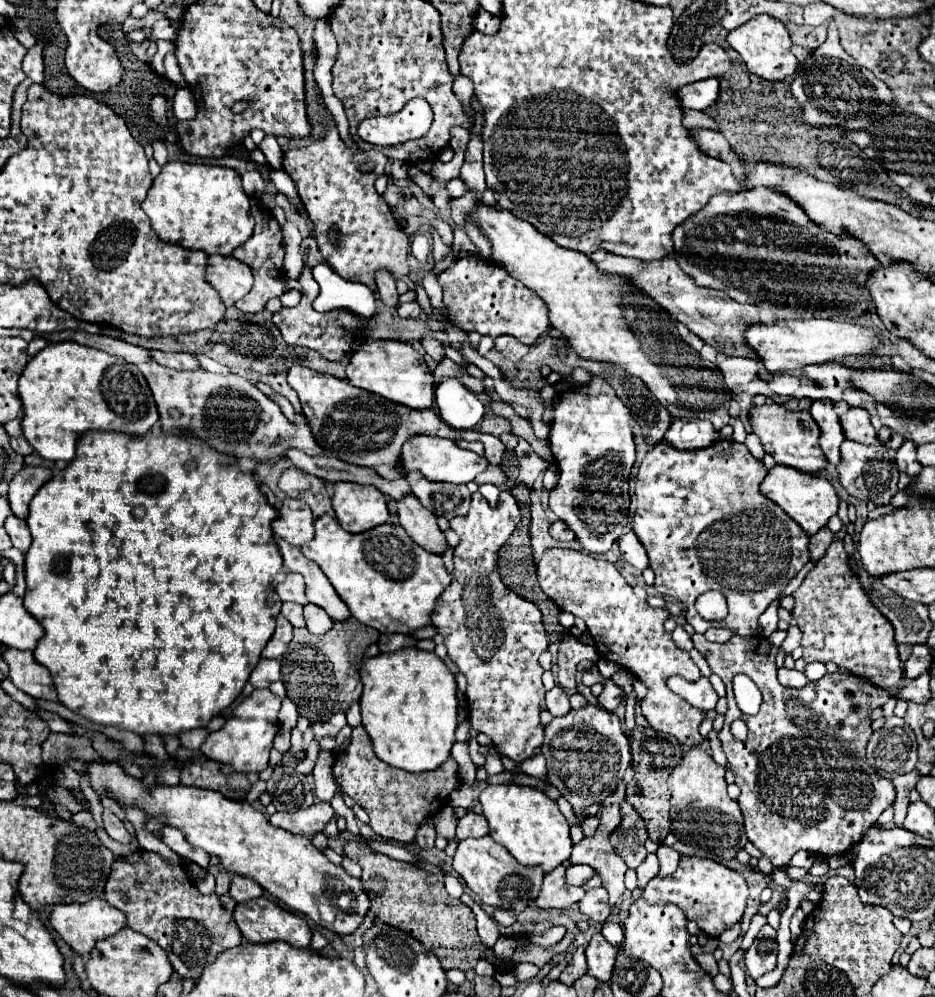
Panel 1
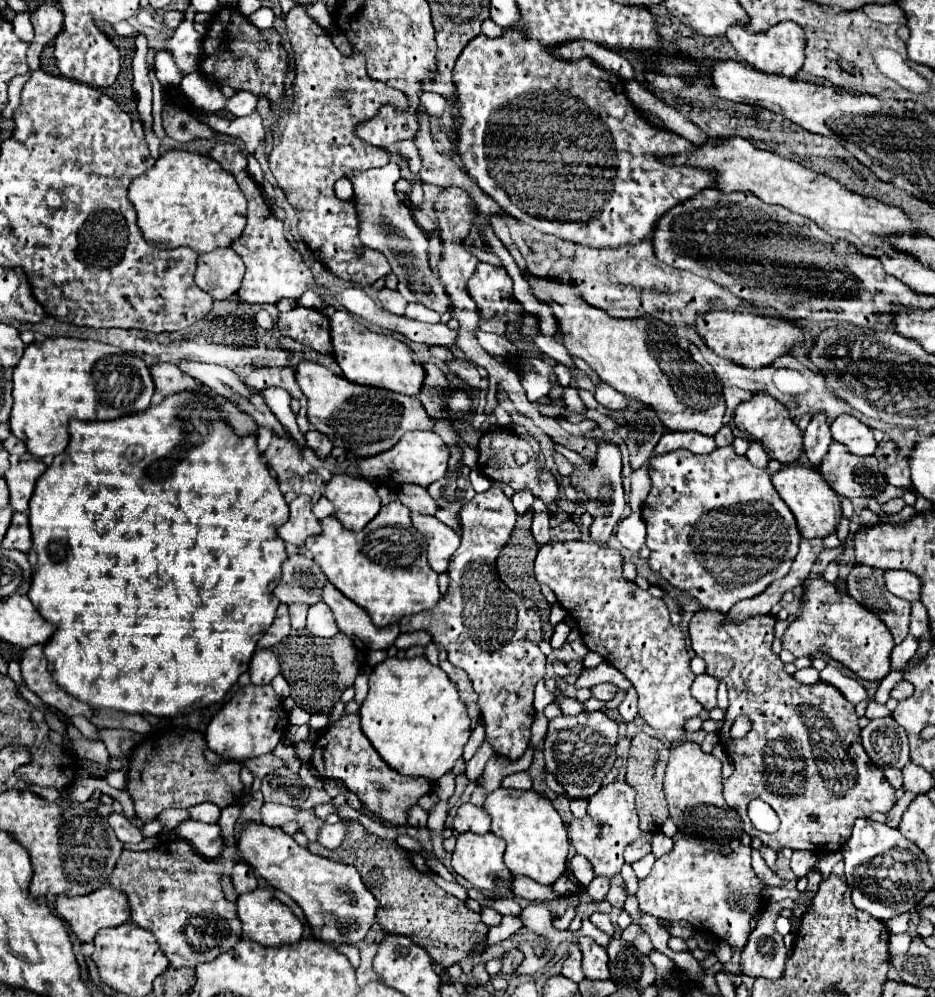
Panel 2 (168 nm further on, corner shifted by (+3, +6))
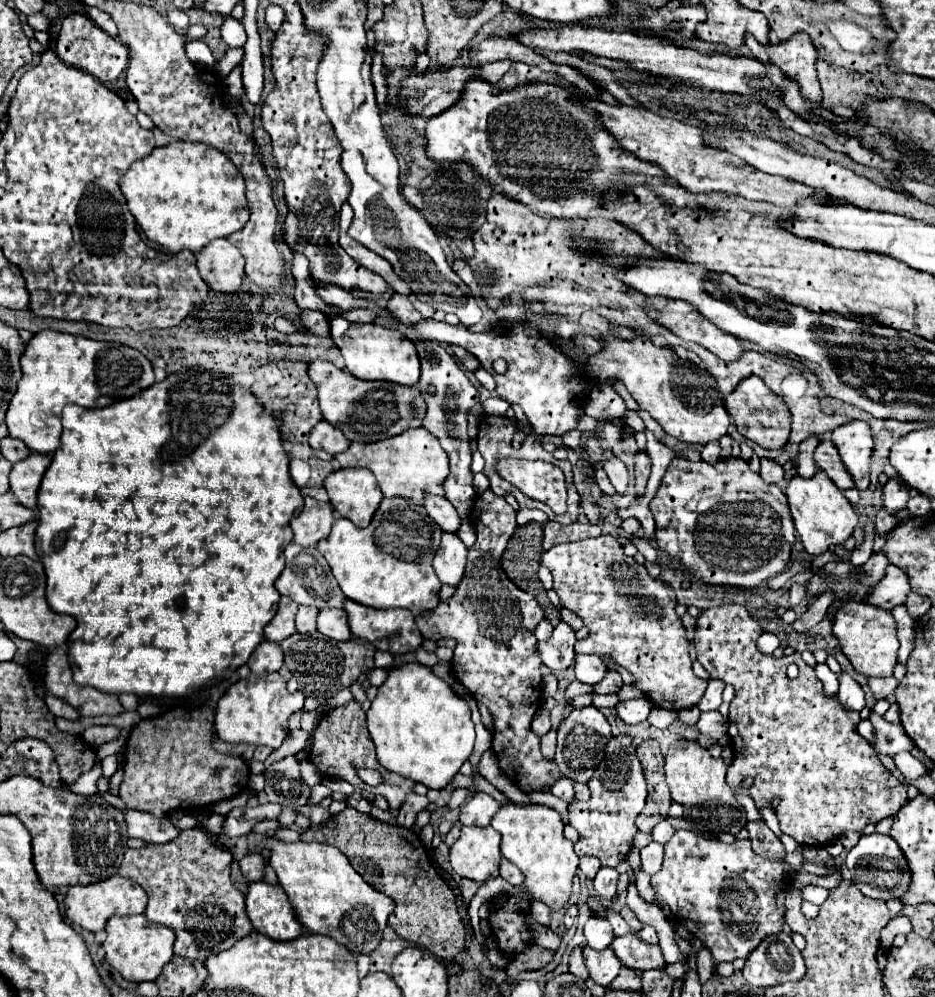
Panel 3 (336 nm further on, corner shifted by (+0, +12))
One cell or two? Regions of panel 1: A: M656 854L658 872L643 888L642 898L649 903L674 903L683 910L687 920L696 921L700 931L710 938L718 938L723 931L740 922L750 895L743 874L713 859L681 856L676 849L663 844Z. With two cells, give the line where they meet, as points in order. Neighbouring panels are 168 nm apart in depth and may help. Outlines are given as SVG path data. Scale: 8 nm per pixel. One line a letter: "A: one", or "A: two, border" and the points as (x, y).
A: two, border (681, 856), (676, 868), (670, 874), (663, 878), (654, 878)

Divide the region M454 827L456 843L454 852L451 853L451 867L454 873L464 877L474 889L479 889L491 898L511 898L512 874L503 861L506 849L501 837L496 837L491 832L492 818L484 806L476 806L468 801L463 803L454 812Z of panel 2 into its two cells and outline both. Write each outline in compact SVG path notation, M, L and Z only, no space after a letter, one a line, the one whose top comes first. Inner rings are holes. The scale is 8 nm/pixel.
M468 801L463 803L454 812L455 835L471 832L474 834L485 834L491 832L492 818L484 806L476 806Z
M471 832L457 834L454 852L451 853L451 867L454 873L464 877L474 889L479 889L491 898L511 898L512 874L503 861L506 849L501 837L496 837L492 832L474 834Z

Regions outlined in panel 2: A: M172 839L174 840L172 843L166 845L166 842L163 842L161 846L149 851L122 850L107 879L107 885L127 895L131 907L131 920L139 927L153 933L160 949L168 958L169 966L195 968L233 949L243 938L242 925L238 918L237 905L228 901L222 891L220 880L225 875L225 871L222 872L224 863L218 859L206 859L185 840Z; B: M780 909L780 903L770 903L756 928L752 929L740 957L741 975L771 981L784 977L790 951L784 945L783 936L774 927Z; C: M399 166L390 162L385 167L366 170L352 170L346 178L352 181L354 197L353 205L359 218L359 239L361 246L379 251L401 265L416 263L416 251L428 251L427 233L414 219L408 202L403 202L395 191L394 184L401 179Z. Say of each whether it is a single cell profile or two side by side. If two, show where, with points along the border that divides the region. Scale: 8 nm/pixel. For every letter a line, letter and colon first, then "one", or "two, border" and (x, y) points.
A: one
B: one
C: one

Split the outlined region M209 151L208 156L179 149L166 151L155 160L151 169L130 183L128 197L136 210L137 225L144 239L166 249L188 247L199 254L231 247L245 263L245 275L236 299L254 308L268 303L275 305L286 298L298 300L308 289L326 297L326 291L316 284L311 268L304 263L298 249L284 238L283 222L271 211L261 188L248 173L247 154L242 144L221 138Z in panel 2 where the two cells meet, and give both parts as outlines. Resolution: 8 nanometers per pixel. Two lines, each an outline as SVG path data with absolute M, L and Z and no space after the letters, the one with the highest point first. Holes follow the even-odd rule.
M221 138L209 151L211 159L232 172L247 202L246 228L231 246L245 263L245 275L236 299L258 308L268 303L275 305L286 298L298 300L308 289L314 289L317 295L326 297L326 291L316 284L311 268L304 263L298 249L284 238L283 222L271 211L270 203L263 199L261 188L248 173L247 154L242 144L233 139Z
M172 149L155 160L151 169L133 179L128 197L136 210L137 225L149 243L166 249L188 247L196 253L209 253L214 249L231 247L240 237L247 223L247 202L232 172L222 168L210 156Z

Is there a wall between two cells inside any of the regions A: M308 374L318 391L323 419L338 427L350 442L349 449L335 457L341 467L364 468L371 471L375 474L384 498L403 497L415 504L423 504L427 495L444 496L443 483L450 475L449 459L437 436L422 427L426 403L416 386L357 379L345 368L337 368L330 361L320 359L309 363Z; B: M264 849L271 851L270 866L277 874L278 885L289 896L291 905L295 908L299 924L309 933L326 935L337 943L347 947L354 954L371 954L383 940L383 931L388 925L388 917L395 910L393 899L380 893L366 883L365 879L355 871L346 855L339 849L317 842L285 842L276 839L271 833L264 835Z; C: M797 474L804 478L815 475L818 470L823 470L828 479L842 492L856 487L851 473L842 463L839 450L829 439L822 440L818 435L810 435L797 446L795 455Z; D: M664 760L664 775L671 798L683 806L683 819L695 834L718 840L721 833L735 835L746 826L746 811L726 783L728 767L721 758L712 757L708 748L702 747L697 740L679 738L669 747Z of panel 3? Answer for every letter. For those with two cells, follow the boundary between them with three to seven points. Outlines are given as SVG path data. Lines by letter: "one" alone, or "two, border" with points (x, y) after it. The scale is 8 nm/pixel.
A: two, border (421, 426), (410, 427), (389, 438), (371, 441), (354, 440), (350, 442)
B: one
C: two, border (821, 439), (814, 448), (813, 454), (814, 462), (818, 469)
D: one

